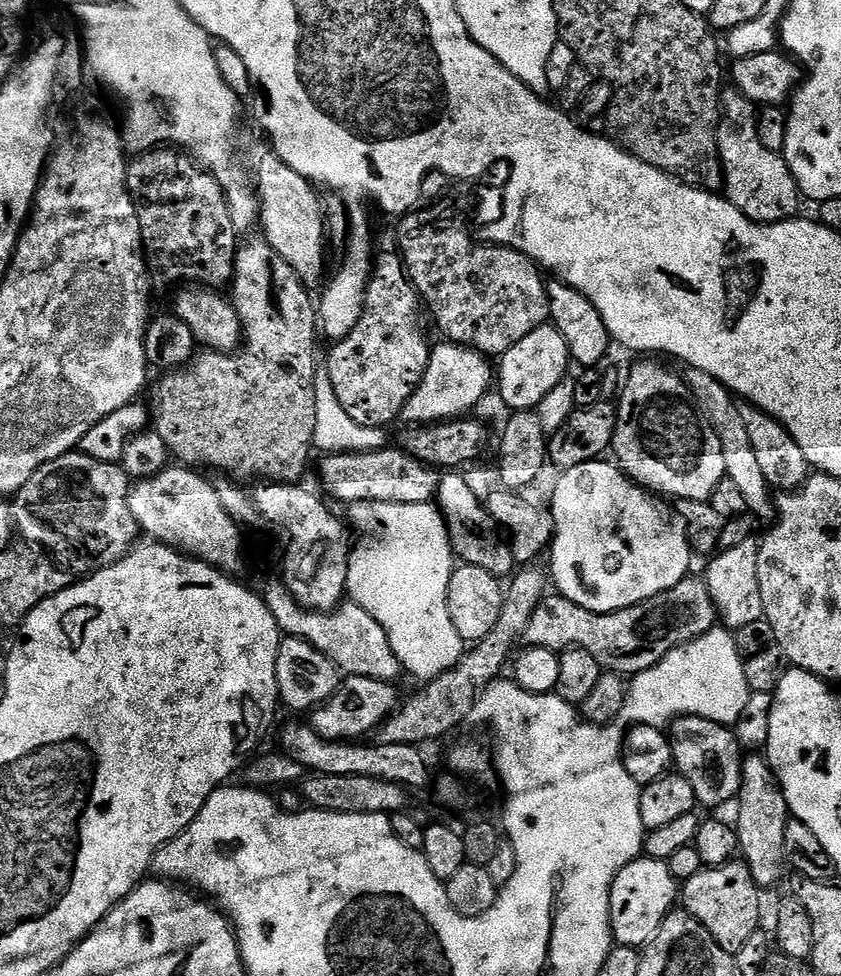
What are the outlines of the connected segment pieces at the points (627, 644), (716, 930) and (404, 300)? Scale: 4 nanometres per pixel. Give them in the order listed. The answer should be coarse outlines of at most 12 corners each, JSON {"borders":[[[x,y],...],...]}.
{"borders":[[[703,579],[617,612],[544,597],[523,643],[631,678],[717,627]],[[743,862],[682,884],[683,911],[733,954],[761,927]],[[375,257],[358,326],[328,352],[338,402],[387,429],[428,369],[422,301]]]}

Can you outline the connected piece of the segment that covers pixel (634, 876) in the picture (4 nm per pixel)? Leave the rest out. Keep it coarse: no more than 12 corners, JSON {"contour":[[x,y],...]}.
{"contour":[[637,858],[610,886],[613,941],[643,949],[678,900],[663,860]]}

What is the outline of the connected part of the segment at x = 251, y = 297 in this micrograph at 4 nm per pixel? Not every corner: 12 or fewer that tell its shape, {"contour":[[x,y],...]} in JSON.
{"contour":[[262,238],[236,254],[242,347],[156,388],[181,465],[303,481],[318,308]]}

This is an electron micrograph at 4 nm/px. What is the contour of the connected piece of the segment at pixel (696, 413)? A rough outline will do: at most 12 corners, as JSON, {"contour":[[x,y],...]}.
{"contour":[[633,363],[610,452],[664,498],[711,501],[722,442],[685,379]]}

